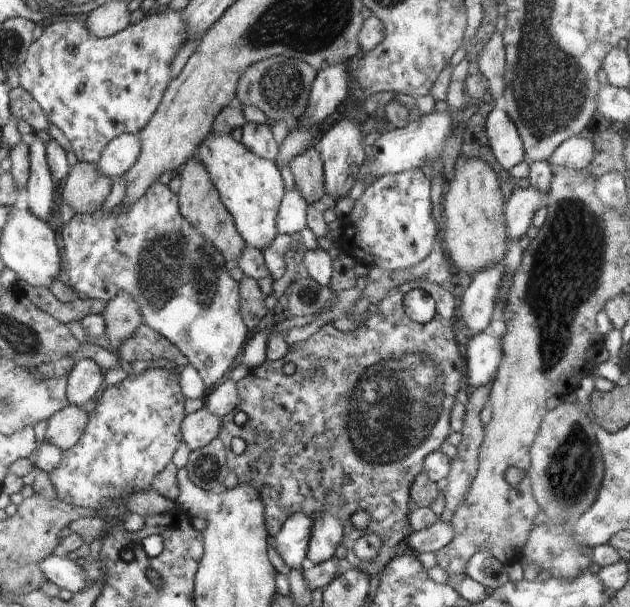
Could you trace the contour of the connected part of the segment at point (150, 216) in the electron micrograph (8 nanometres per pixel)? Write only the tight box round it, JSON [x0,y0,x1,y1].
[59,180,249,387]

